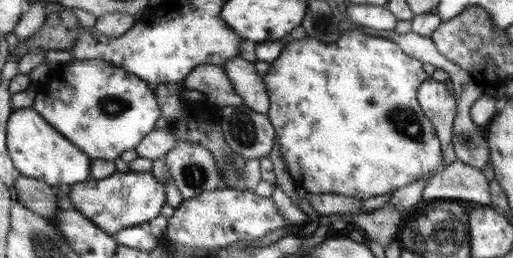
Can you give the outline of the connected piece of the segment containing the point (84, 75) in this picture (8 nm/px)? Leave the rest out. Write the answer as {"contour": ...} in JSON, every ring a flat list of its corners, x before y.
{"contour":[[90,59,73,60,62,67,55,67,44,83,33,86,37,91,35,109,54,129,69,138,78,149,89,154,91,160,114,160,124,151,136,149,138,144,152,132,161,116,161,106,149,82,142,81,133,73,115,66,112,62]]}

